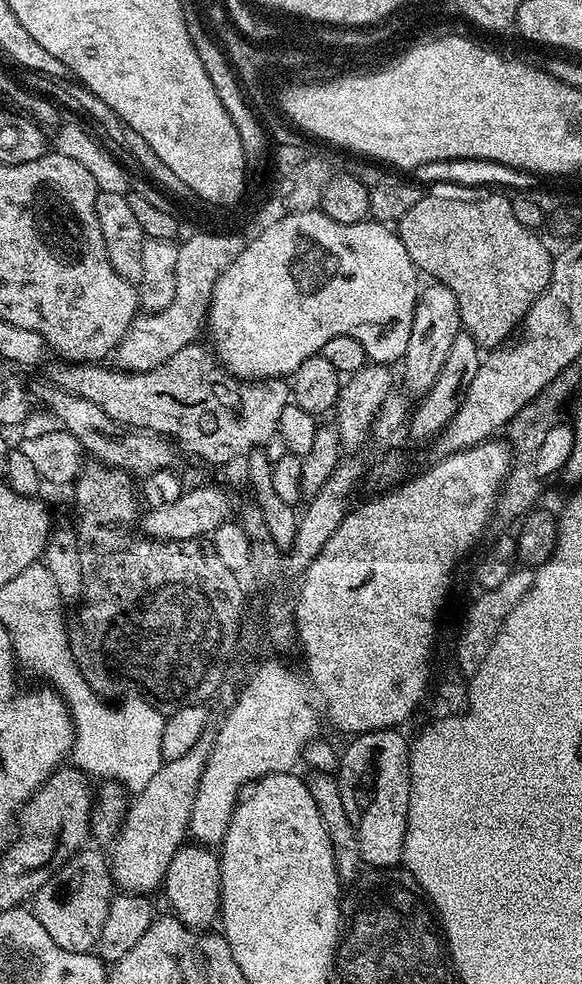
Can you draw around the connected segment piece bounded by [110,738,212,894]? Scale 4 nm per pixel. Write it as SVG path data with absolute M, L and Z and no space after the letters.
M205 738L203 740L199 740L199 742L194 746L194 750L190 750L190 754L184 754L182 758L178 758L177 760L170 760L164 762L161 768L158 770L157 774L155 774L154 778L151 779L149 783L147 783L145 791L139 793L138 800L140 800L140 808L134 808L134 806L129 807L127 809L127 815L124 817L122 825L120 825L119 833L115 837L114 845L116 844L116 849L113 850L112 856L110 852L110 867L112 869L112 879L114 881L115 887L119 889L121 893L124 894L152 894L152 891L159 889L164 882L164 875L168 873L168 867L170 866L170 862L174 858L174 854L179 848L185 843L186 837L189 835L188 831L188 823L190 822L190 818L192 817L192 807L194 806L194 802L196 801L196 791L198 790L198 782L202 778L202 770L206 766L206 762L208 761L208 755L212 753L212 740Z

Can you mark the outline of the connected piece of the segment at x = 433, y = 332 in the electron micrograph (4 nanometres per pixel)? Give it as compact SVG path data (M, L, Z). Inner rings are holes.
M439 282L424 287L417 295L415 316L412 319L410 339L407 352L402 361L404 367L404 382L411 395L422 396L436 384L438 374L445 365L446 357L450 354L451 343L462 330L460 311L457 298L448 287Z

